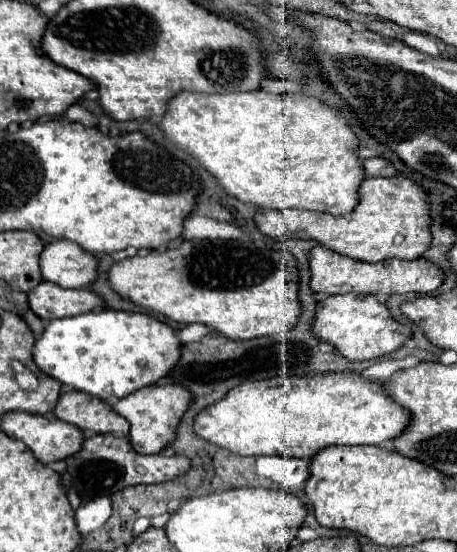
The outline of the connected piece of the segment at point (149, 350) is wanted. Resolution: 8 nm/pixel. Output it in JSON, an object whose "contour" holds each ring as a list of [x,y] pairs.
{"contour":[[[95,310],[81,316],[69,316],[61,320],[51,320],[45,324],[45,332],[37,338],[33,348],[35,364],[49,376],[57,378],[61,384],[71,386],[81,392],[89,392],[101,400],[121,400],[127,394],[151,386],[157,380],[165,378],[181,358],[181,340],[177,332],[157,320],[155,316],[141,312],[123,312],[123,310]]]}

